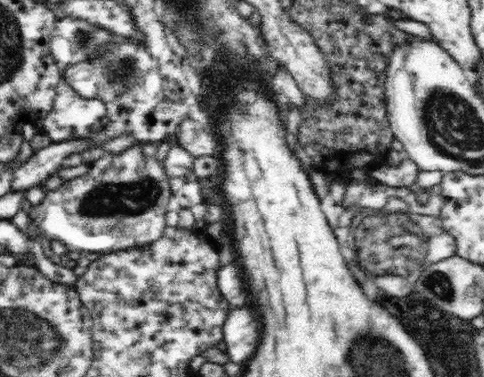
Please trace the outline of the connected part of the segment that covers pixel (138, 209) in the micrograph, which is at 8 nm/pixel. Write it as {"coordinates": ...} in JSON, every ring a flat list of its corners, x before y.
{"coordinates":[[139,142,125,148,123,152,114,154,106,152,93,163,88,164,83,176,65,181,56,189,46,193,43,203,32,211,34,228,46,238,56,238,68,251,115,252,129,246,141,246,157,240,165,230,167,220,167,204,175,195,175,182,166,173,163,162,154,156,147,156]]}

